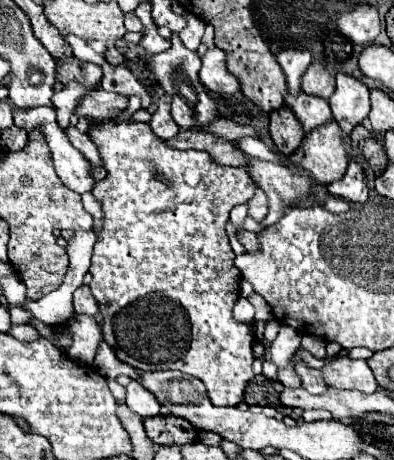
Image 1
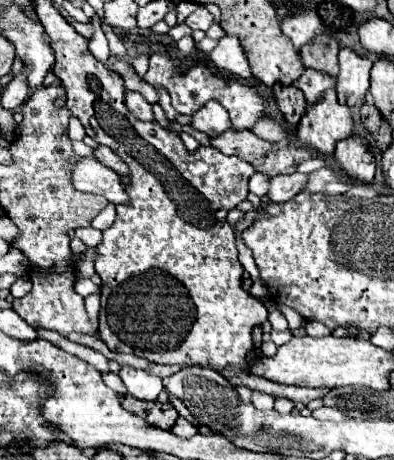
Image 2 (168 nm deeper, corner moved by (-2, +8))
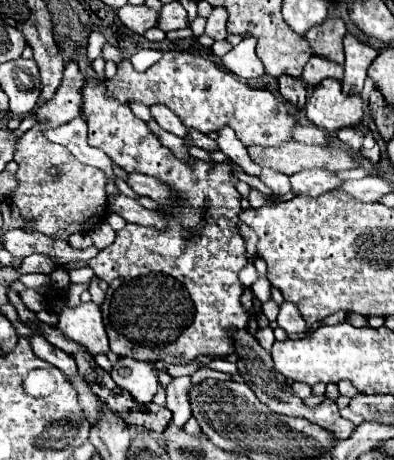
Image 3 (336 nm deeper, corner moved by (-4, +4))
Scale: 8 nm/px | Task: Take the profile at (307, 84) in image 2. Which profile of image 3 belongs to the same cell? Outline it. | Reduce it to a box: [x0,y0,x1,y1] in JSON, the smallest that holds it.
[302,56,344,86]

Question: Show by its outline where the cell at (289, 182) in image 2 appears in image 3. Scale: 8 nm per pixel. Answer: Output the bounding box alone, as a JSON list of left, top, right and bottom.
[290,168,342,196]

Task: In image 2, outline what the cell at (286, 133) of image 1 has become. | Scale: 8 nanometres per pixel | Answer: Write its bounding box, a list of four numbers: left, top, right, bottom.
[272,84,306,132]

